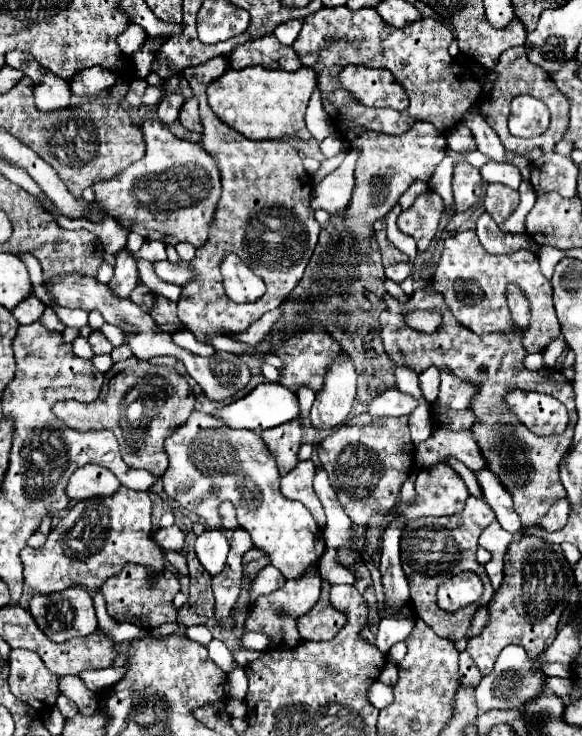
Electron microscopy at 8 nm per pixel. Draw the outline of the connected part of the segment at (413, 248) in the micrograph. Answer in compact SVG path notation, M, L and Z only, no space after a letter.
M397 203L389 215L385 217L385 225L388 239L397 247L401 252L408 253L411 256L411 260L414 260L417 254L417 243L415 240L404 233L399 231L396 221L401 213L401 205Z

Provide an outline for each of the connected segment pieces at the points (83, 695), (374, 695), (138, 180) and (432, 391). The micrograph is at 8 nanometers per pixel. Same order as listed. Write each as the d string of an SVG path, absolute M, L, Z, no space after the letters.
M65 675L59 679L61 694L69 697L77 707L81 715L91 715L97 711L99 698L96 693L90 691L78 676Z
M375 681L373 687L369 689L369 701L377 709L383 709L383 707L391 705L391 701L393 701L393 687L391 685L385 685L381 681Z
M147 119L141 127L147 153L117 177L93 183L95 201L127 231L135 231L147 239L177 245L181 241L193 247L207 243L211 219L215 219L215 205L219 203L221 181L215 157L211 157L199 143L175 137L163 123Z
M431 367L431 369L425 369L421 373L421 389L423 389L425 399L429 403L433 403L437 399L437 391L439 391L439 369Z

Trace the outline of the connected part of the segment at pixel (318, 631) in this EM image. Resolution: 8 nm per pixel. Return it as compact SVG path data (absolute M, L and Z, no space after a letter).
M323 581L321 583L321 599L317 601L317 605L299 619L299 633L305 641L323 641L323 639L331 639L335 637L335 633L343 627L345 617L343 613L335 611L329 605L329 583Z

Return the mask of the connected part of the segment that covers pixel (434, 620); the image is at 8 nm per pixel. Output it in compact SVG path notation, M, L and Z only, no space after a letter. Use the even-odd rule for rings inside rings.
M469 497L465 509L459 515L435 517L435 519L417 519L413 523L407 523L407 527L403 529L403 535L401 535L401 565L403 565L403 571L405 571L407 581L409 581L411 607L415 611L415 615L421 617L439 637L445 637L453 643L461 641L467 635L477 609L485 607L495 593L493 587L491 587L491 581L485 573L485 567L475 559L475 553L477 553L477 547L479 547L477 539L479 539L481 531L491 521L495 521L493 509L483 499ZM461 571L473 571L481 577L481 581L485 585L481 599L473 605L467 605L467 609L461 609L457 613L445 613L445 611L433 609L437 587L445 579L451 579Z

